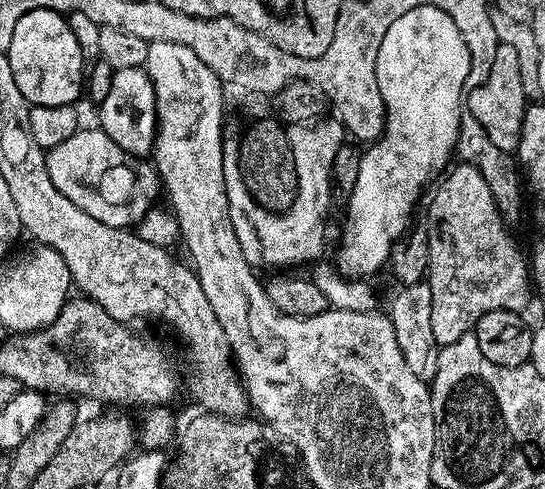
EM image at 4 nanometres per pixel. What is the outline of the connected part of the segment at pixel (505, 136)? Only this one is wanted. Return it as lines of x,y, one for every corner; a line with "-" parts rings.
498,43
495,58
489,60
484,76
485,81
478,88
468,89
467,111
483,126
483,130
487,130
487,136
491,138
491,142
495,142
495,146
499,146
499,150
516,153
521,144
521,127
525,121
527,97
523,90
523,73
519,70
515,46

